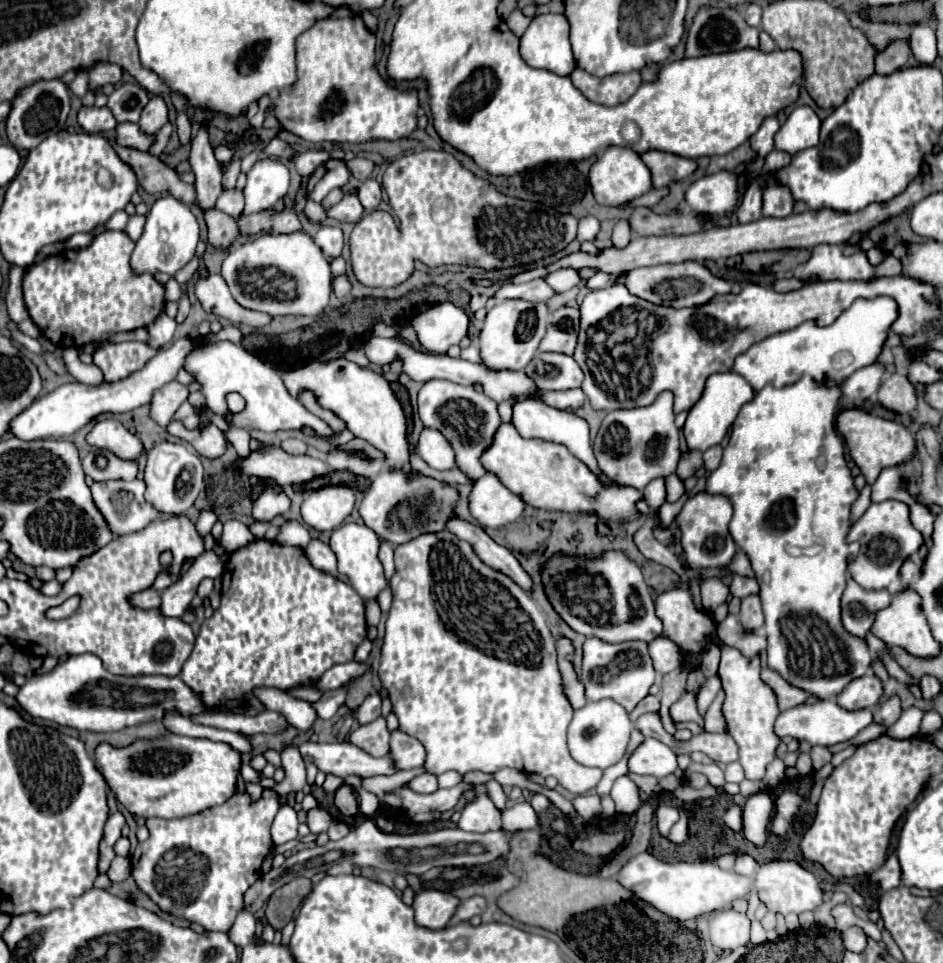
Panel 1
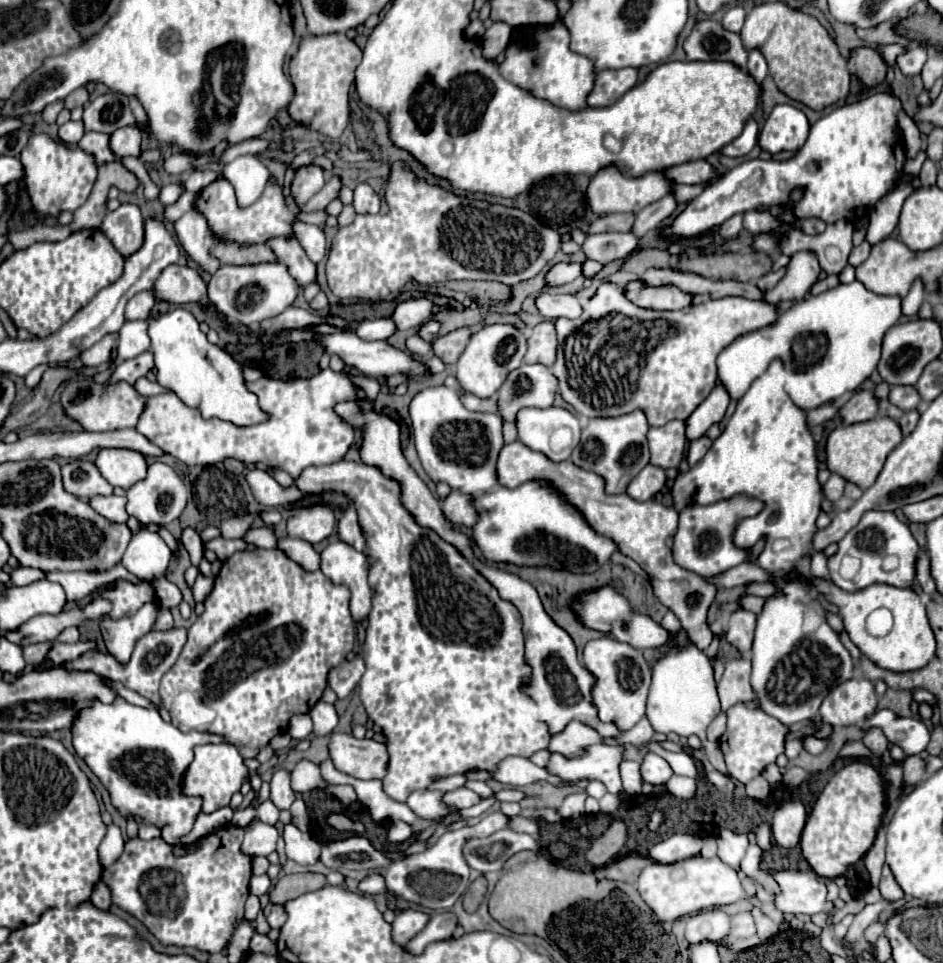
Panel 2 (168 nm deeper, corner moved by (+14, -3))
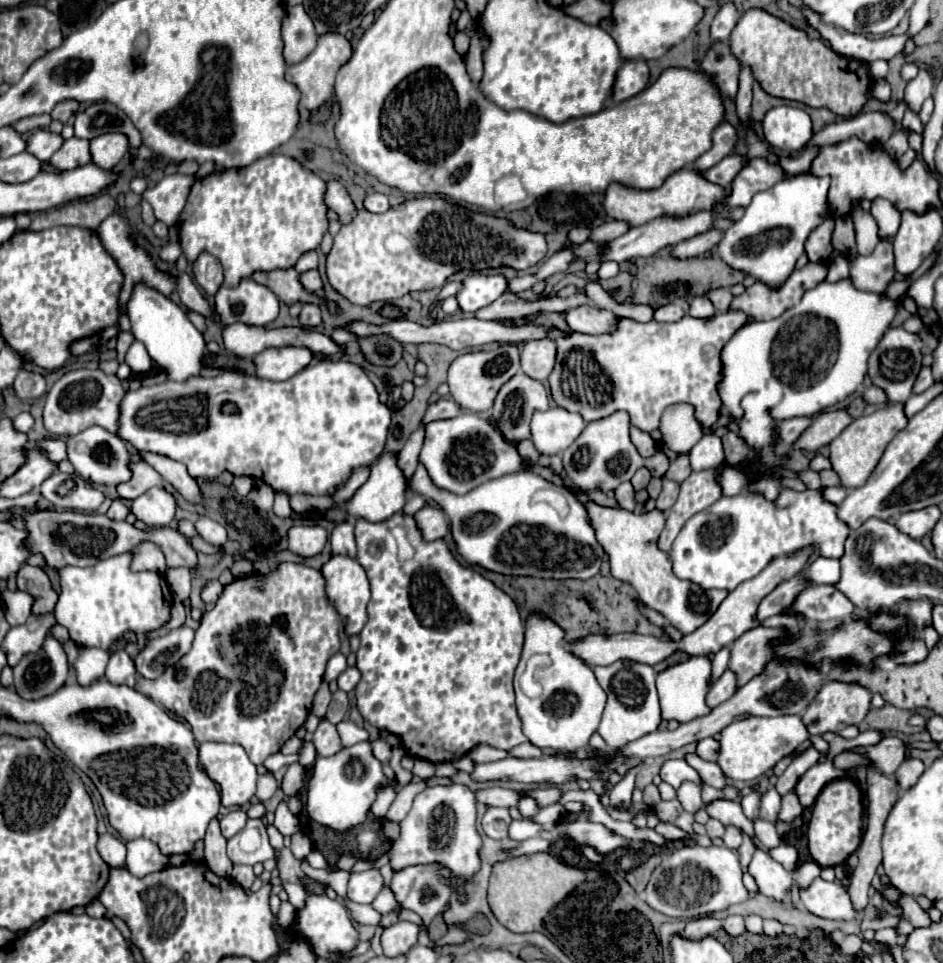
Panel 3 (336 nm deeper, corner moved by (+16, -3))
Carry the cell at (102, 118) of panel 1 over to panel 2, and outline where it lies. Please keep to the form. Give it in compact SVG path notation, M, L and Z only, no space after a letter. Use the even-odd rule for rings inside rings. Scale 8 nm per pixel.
M66 122L64 126L58 128L58 138L64 142L64 144L76 144L80 138L84 136L84 128L82 128L82 122Z

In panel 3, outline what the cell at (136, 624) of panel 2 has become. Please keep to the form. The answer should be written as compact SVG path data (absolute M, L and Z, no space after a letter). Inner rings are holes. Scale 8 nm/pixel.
M116 650L110 656L108 668L106 668L106 678L112 684L126 684L130 688L136 686L136 670L134 670L134 662L128 656L128 652L124 650Z

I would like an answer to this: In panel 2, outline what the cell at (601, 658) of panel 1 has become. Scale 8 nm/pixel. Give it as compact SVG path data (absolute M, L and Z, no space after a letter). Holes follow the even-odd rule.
M614 638L592 640L584 648L584 666L596 676L594 704L602 722L612 722L620 732L630 730L646 716L646 696L650 688L650 666L642 650Z

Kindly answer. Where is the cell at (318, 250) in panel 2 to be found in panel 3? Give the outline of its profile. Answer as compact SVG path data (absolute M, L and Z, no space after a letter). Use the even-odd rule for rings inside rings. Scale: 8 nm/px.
M316 250L304 252L304 256L300 256L300 260L298 260L298 264L294 268L298 272L306 272L310 268L318 268L318 254L316 254Z

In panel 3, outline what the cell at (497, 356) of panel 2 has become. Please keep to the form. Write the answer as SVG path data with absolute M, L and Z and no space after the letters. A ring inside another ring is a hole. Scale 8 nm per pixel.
M498 344L494 350L478 350L458 356L448 370L448 386L452 398L470 412L484 412L492 408L492 402L506 380L520 370L520 350L516 344Z

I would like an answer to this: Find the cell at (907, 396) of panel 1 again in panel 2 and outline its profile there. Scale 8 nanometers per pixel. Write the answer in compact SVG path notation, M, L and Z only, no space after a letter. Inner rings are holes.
M854 392L852 398L838 410L838 416L844 424L856 424L866 422L876 416L878 400L872 392Z

